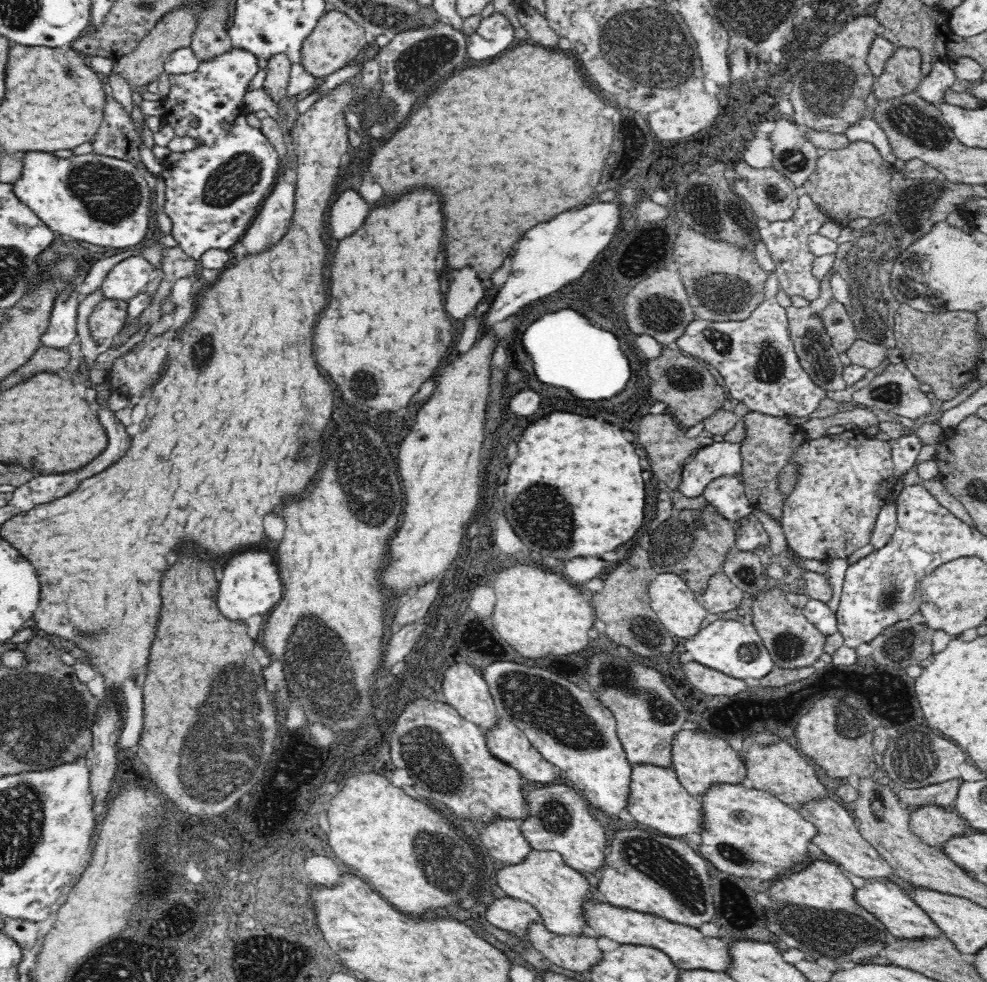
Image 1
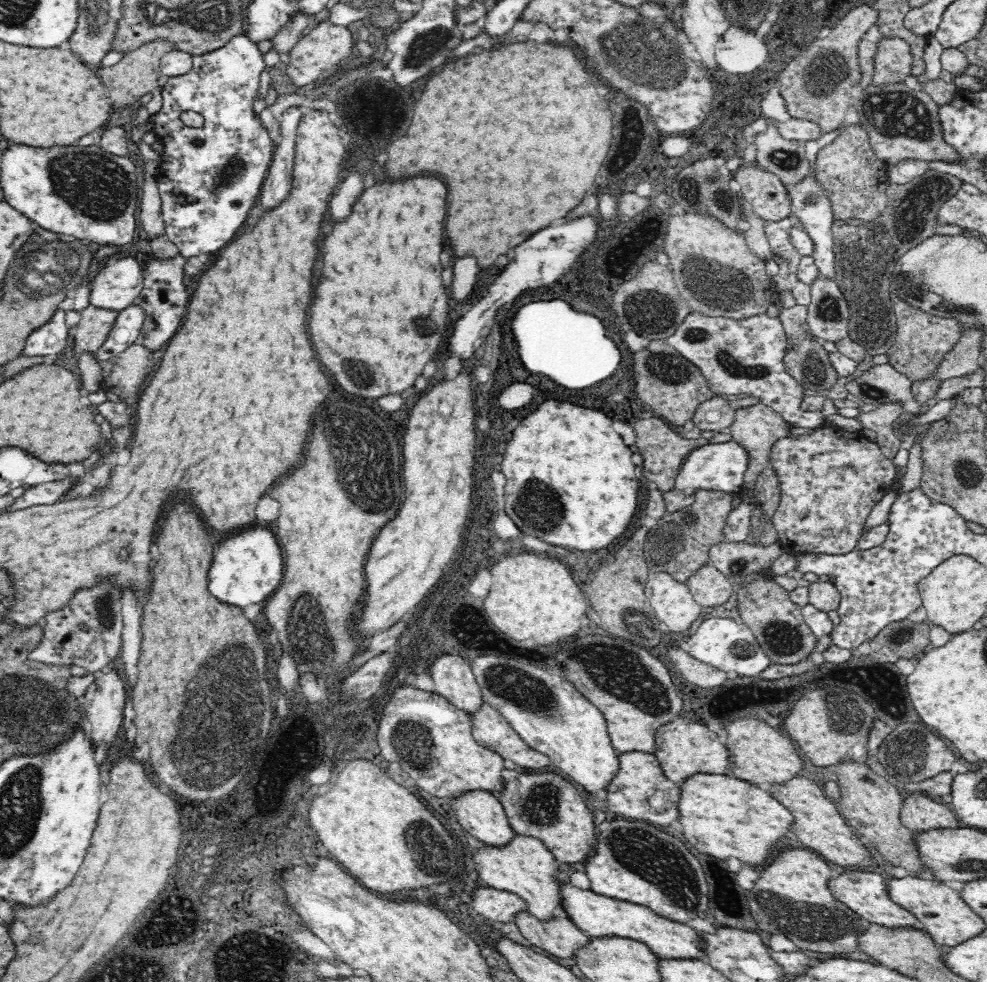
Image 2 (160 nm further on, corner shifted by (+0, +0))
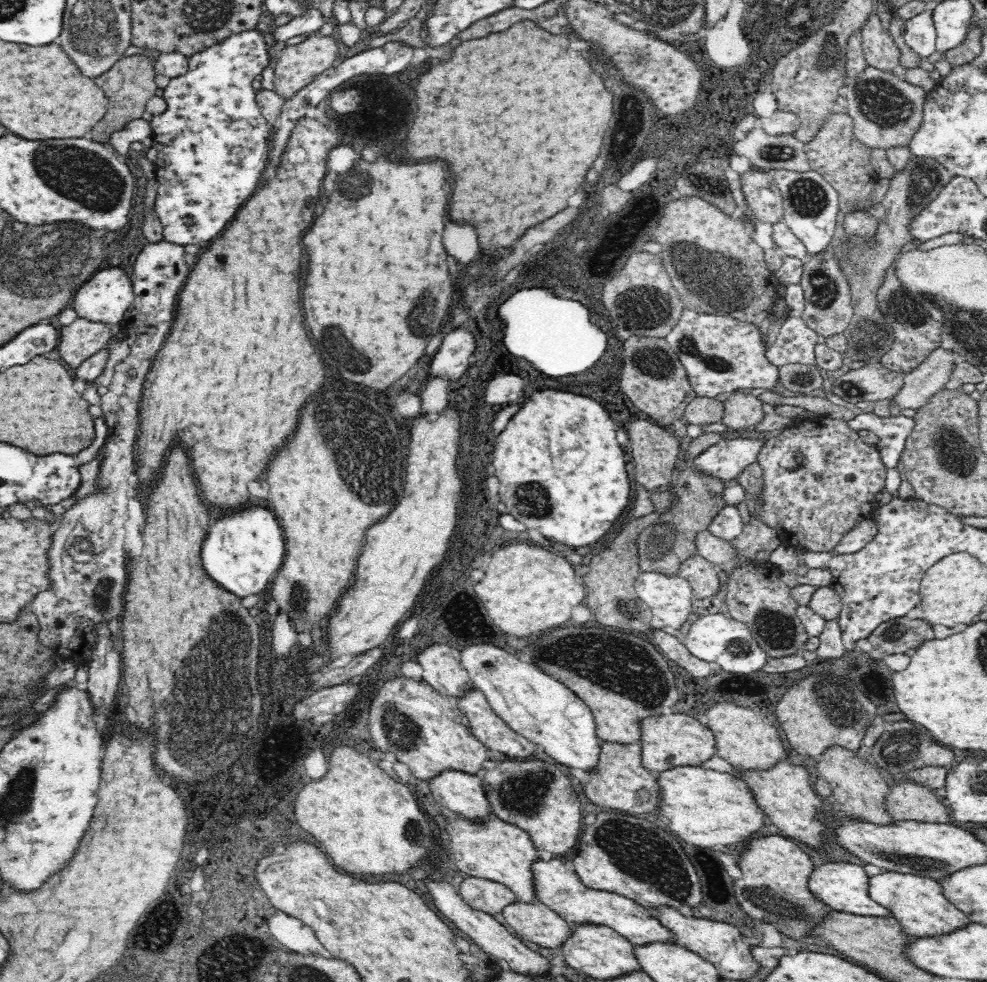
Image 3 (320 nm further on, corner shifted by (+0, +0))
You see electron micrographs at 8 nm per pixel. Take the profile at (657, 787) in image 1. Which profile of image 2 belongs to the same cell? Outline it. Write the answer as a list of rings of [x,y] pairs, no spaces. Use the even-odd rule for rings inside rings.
[[[626,752],[626,754],[618,753],[618,759],[620,759],[620,772],[616,779],[612,780],[606,795],[605,802],[608,809],[626,818],[644,820],[648,824],[666,826],[666,828],[670,828],[672,822],[679,821],[682,787],[664,775],[664,769],[656,755]]]

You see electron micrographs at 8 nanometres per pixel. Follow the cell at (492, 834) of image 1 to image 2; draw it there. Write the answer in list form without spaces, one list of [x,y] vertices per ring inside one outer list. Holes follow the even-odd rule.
[[[469,791],[450,804],[457,821],[475,844],[506,848],[515,830],[500,800],[489,792]]]

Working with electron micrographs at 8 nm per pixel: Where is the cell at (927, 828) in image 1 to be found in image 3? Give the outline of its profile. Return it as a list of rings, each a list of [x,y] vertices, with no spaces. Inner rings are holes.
[[[904,778],[891,786],[886,808],[895,821],[915,820],[922,823],[950,822],[948,807],[930,787]]]

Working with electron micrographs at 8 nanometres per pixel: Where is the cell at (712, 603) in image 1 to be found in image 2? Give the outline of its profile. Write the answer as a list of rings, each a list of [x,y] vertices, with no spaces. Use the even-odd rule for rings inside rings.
[[[710,564],[696,570],[686,583],[694,600],[706,608],[726,604],[734,592],[732,581]]]

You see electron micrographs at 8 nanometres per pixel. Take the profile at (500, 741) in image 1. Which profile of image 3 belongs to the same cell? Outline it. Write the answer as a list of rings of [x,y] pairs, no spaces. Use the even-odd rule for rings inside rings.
[[[470,690],[464,698],[458,698],[458,706],[468,719],[470,733],[490,750],[502,752],[512,760],[533,758],[538,752],[535,744],[513,732],[493,711],[488,699],[479,690]]]

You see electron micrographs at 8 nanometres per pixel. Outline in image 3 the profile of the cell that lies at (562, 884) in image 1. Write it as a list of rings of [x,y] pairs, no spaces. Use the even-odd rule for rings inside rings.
[[[447,814],[444,828],[448,834],[448,848],[444,848],[448,859],[463,872],[474,878],[491,880],[516,894],[518,901],[526,905],[534,905],[537,899],[537,882],[534,875],[534,864],[543,860],[540,851],[534,845],[530,833],[492,816],[486,824],[472,824],[461,816]]]

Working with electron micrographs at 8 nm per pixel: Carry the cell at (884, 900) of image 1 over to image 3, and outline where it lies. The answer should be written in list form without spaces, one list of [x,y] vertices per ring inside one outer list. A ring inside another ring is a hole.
[[[829,859],[828,862],[817,865],[816,870],[812,872],[812,876],[810,876],[811,892],[839,912],[876,917],[876,919],[892,918],[892,909],[885,908],[871,897],[871,892],[869,892],[871,890],[870,878],[862,866]]]

